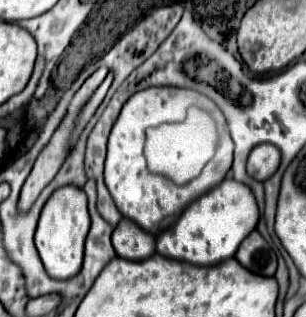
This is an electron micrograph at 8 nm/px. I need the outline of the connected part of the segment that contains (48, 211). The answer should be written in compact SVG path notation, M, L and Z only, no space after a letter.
M66 185L56 189L46 201L36 229L36 249L50 277L70 279L80 271L84 255L84 239L88 235L88 229L90 229L90 215L88 215L88 199L84 189L76 185Z

